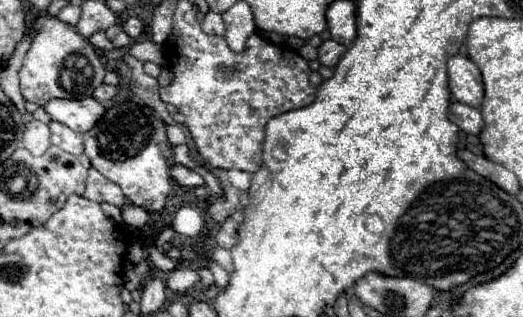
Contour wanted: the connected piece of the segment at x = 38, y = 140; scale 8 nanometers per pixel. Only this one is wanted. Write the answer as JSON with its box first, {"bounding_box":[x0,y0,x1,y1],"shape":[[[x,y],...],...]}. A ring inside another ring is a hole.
{"bounding_box":[23,121,49,155],"shape":[[[31,121],[25,129],[25,137],[23,137],[23,147],[31,153],[31,155],[43,155],[49,147],[49,127],[41,121]]]}

